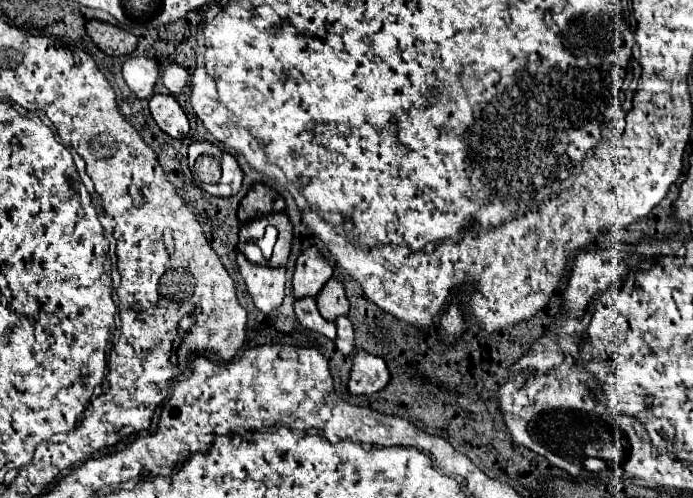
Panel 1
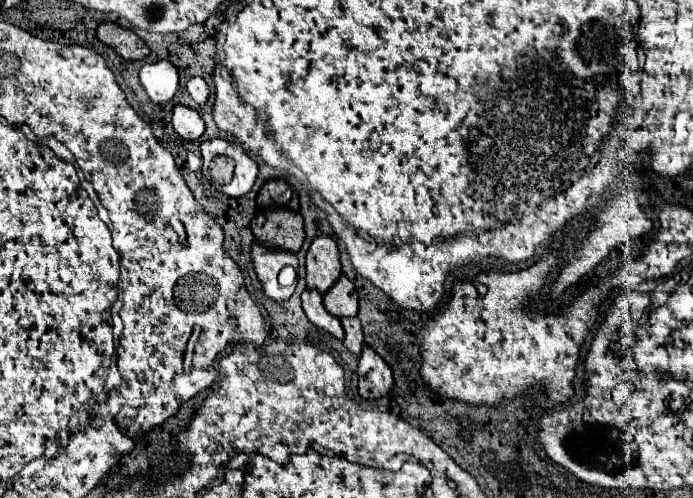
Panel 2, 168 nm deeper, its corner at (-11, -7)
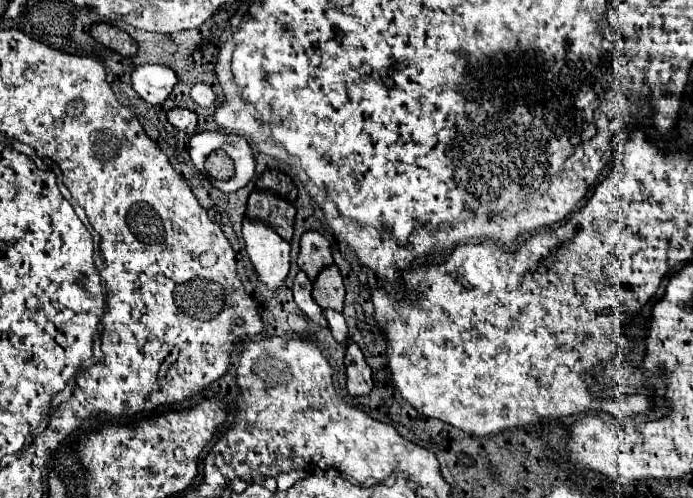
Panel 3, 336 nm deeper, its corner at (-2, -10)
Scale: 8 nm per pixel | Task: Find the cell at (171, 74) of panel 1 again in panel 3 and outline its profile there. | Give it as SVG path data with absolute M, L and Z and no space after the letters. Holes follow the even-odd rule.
M197 83L193 89L191 89L191 99L199 105L199 107L211 107L215 103L215 93L211 91L211 87L203 85L203 83Z

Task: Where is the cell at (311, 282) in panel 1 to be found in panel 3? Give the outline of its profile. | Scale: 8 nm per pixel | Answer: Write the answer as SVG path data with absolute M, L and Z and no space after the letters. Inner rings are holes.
M317 231L303 233L301 251L299 251L299 259L297 259L299 269L305 271L307 277L313 281L321 273L321 269L329 267L331 263L333 263L333 257L331 257L329 241Z

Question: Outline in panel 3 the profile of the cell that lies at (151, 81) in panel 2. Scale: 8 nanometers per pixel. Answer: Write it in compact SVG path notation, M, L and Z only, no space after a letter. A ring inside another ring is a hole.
M139 65L131 75L133 89L151 105L161 105L171 95L175 81L173 69L165 65Z

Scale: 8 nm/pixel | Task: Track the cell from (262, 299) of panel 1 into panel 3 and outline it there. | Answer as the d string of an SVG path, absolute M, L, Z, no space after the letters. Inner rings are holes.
M247 217L243 219L243 239L259 281L269 289L285 285L289 273L289 243L279 239L265 223Z

